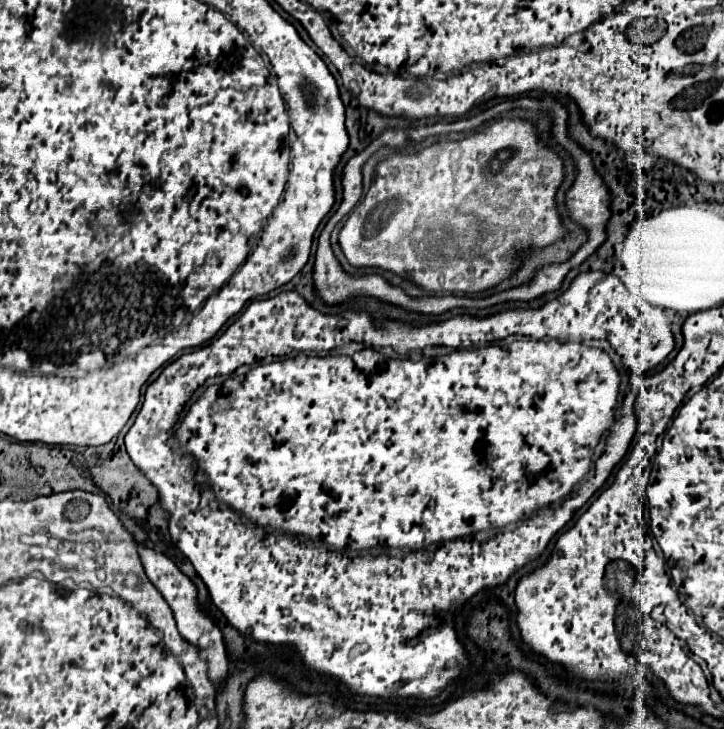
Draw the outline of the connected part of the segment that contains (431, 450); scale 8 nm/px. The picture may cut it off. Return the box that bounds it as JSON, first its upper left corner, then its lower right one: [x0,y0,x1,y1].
[126,271,674,699]

